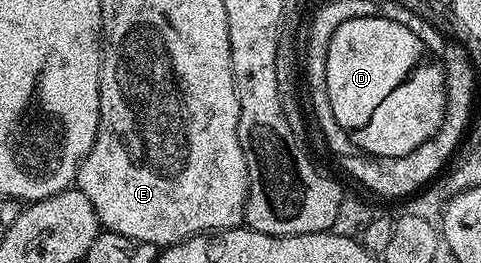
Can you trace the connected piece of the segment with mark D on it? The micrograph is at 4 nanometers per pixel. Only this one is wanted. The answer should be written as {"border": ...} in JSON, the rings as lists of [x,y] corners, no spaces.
{"border":[[[359,16],[340,24],[336,36],[332,36],[332,44],[328,44],[326,91],[336,124],[344,128],[363,155],[406,157],[441,128],[445,119],[448,79],[442,63],[412,28],[404,28],[404,24],[381,16]]]}

